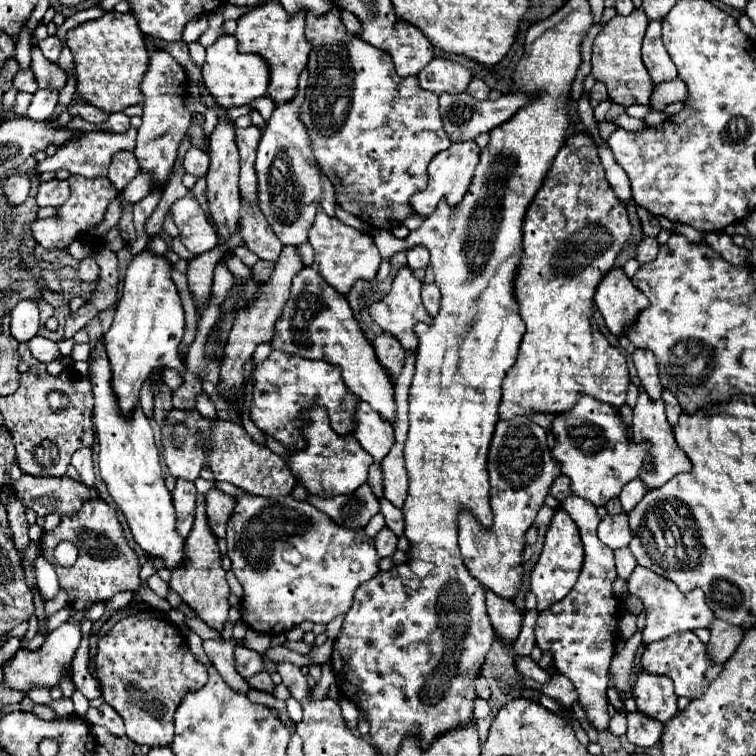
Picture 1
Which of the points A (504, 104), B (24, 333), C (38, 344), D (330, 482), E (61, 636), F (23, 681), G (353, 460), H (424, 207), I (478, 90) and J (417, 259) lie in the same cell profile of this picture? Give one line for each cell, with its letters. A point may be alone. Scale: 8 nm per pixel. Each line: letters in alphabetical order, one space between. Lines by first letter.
A
B
C
D G
E F
H
I
J

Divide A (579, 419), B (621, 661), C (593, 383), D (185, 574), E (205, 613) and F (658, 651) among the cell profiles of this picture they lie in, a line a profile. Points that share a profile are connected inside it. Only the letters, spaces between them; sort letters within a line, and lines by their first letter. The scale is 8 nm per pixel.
A
B
C
D E
F

